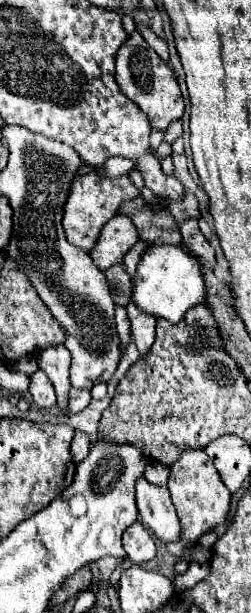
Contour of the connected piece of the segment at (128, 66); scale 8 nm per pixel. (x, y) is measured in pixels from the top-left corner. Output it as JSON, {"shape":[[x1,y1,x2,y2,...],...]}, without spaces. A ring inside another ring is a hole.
{"shape":[[134,30,128,40,122,44,116,56,116,82,120,90,140,106,148,116,150,126,166,130,170,122,180,120,184,114,184,98,180,94,174,70,146,44,146,40]]}

